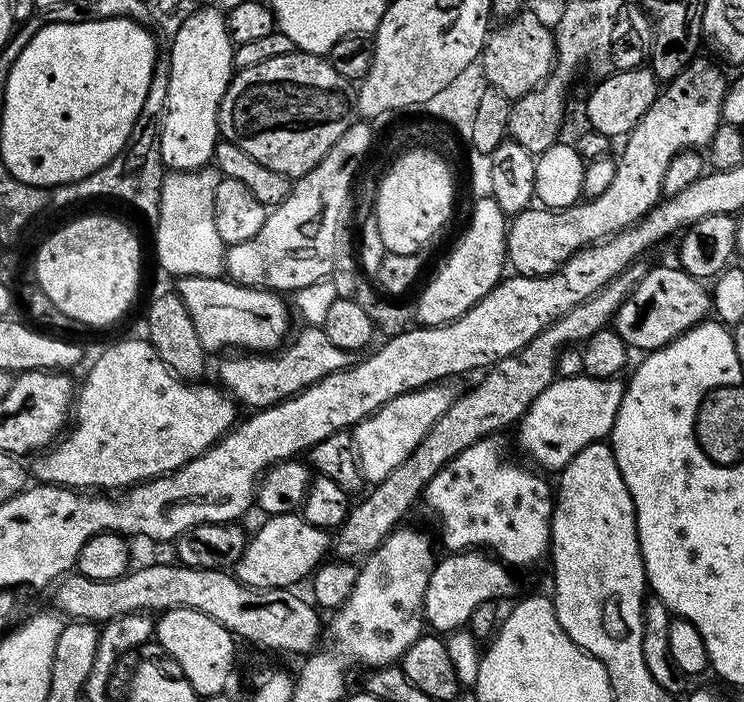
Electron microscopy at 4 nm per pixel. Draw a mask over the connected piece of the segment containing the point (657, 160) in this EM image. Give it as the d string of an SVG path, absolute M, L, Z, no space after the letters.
M708 59L710 60L692 60L682 74L667 81L657 91L654 102L646 110L644 117L632 127L632 131L623 141L624 149L616 160L614 182L610 182L606 191L591 198L581 199L568 208L553 210L543 206L530 206L511 217L506 228L506 260L515 275L549 276L551 272L557 272L561 264L566 263L579 248L596 244L607 236L613 236L615 232L629 228L631 224L637 224L655 204L660 203L662 174L666 174L666 166L670 166L677 152L689 146L696 150L707 149L710 138L714 138L714 130L718 130L722 122L720 111L722 98L728 89L728 80L720 73L720 64L715 59Z

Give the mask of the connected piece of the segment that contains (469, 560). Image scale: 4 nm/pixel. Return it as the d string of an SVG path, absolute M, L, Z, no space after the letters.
M484 550L453 552L437 559L436 569L430 574L424 599L424 619L429 629L447 634L463 629L470 614L482 602L511 597L512 576L507 567Z

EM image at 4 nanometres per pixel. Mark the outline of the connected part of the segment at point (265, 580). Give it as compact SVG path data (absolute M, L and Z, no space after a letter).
M299 511L268 516L265 524L251 533L245 552L234 567L234 575L251 588L295 589L299 580L307 581L320 567L334 540L325 529L310 526Z

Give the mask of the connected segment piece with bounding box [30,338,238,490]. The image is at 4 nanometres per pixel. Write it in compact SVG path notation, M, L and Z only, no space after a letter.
M147 339L120 340L110 345L93 362L84 385L81 388L79 385L74 400L76 421L72 429L71 424L67 429L68 437L65 440L57 439L47 451L33 459L37 460L32 468L30 464L31 475L33 472L41 484L61 484L63 488L127 490L134 484L176 472L211 448L238 420L237 405L232 397L219 387L211 388L204 383L182 380L169 372L166 362L158 358L154 346Z

